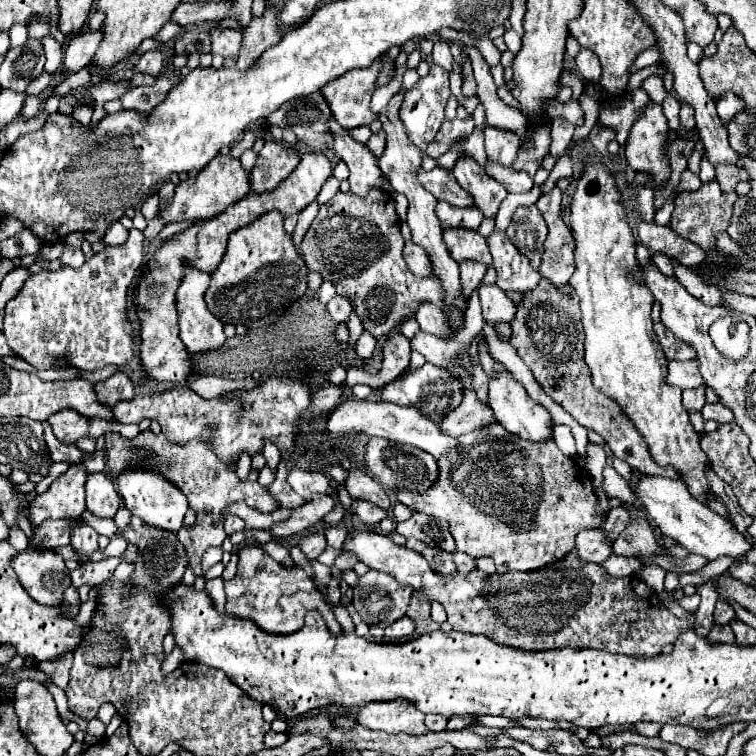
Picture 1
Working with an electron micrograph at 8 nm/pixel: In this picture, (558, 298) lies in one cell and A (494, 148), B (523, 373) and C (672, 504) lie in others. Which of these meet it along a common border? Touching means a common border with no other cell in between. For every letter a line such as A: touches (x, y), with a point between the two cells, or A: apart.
A: apart
B: touches (523, 361)
C: touches (660, 474)

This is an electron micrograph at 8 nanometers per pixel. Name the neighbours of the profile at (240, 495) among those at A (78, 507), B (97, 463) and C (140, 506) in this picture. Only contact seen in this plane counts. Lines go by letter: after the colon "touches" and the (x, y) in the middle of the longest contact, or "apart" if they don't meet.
A: apart
B: touches (104, 459)
C: touches (161, 477)

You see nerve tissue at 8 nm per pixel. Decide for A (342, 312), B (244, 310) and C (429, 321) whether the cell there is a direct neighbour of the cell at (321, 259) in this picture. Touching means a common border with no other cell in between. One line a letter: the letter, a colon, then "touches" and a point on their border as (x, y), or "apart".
A: touches (347, 299)
B: touches (304, 260)
C: touches (434, 306)

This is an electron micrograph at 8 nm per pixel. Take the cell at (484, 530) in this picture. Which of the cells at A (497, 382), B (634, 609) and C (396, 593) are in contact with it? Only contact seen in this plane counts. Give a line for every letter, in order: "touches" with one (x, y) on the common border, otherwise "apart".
A: touches (521, 436)
B: touches (538, 567)
C: apart

